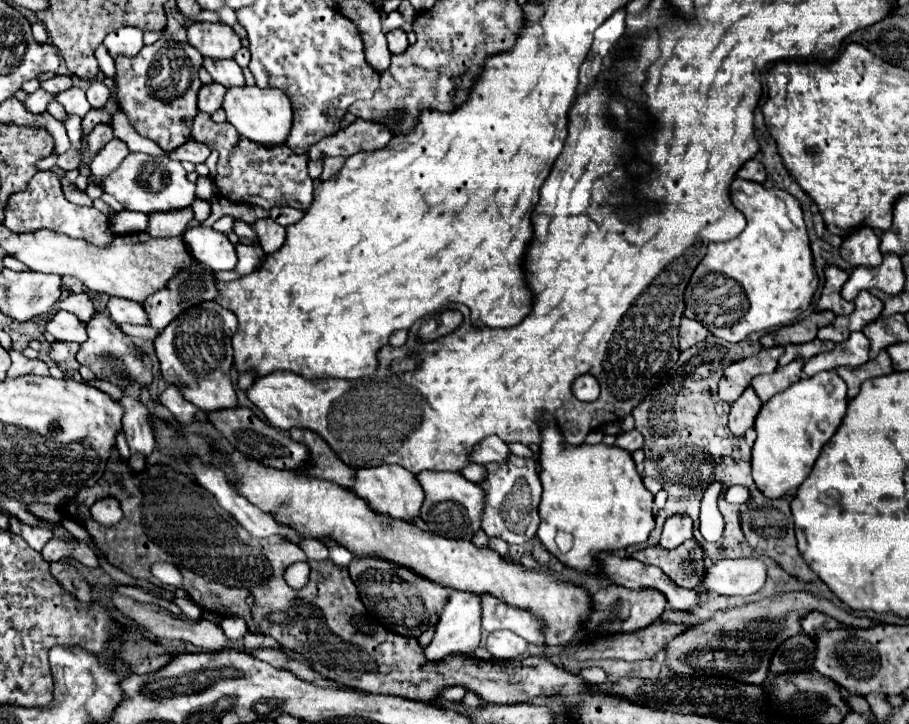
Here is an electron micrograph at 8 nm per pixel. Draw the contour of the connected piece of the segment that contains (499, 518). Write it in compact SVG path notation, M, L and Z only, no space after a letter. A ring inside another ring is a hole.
M510 456L508 464L486 464L488 476L480 484L486 492L486 508L482 516L482 530L490 538L502 538L508 544L524 544L530 538L534 538L536 528L540 524L538 518L538 504L542 494L542 484L534 468L532 458L518 458ZM506 522L510 522L510 530L506 528Z

